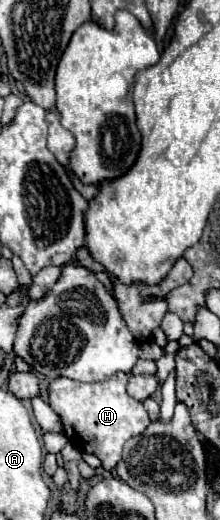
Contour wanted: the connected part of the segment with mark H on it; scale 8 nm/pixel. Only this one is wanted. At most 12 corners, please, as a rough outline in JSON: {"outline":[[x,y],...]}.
{"outline":[[126,373],[56,377],[50,407],[70,443],[106,471],[150,425]]}

